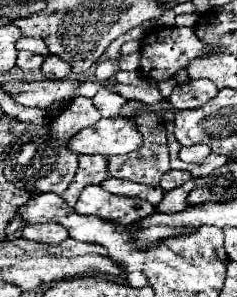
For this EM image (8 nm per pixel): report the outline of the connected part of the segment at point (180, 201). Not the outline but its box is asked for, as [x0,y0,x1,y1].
[155,180,195,214]

